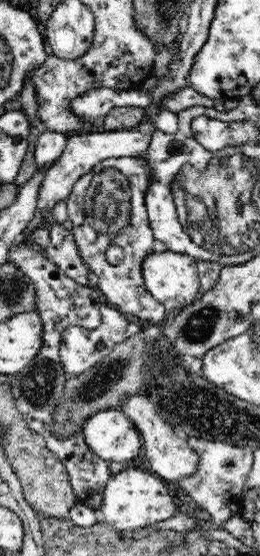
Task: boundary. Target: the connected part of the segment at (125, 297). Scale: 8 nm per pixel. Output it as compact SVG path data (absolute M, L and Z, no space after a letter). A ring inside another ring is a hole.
M142 153L135 157L112 157L101 161L74 183L65 201L78 252L84 265L98 277L97 289L103 293L106 302L136 323L157 326L168 317L169 312L146 289L143 278L144 259L153 253L156 241L145 204L148 189L156 181L152 178L147 160ZM111 245L118 245L124 251L125 260L120 265L107 261L106 251Z

